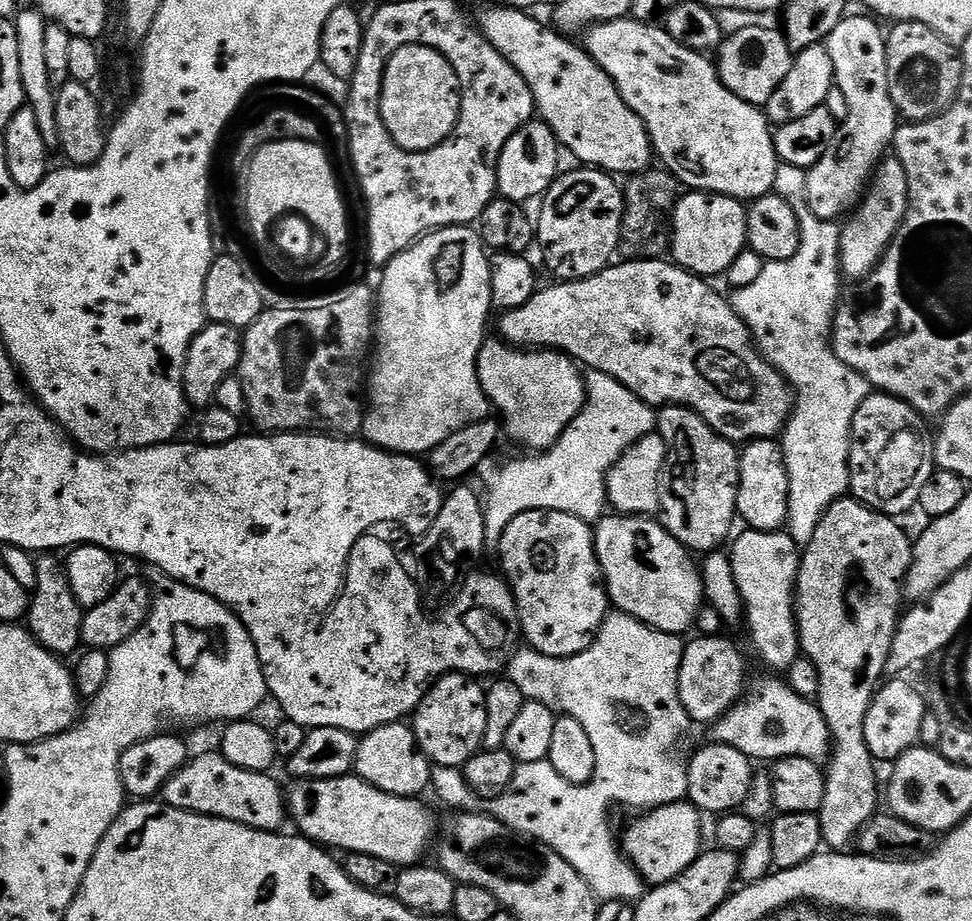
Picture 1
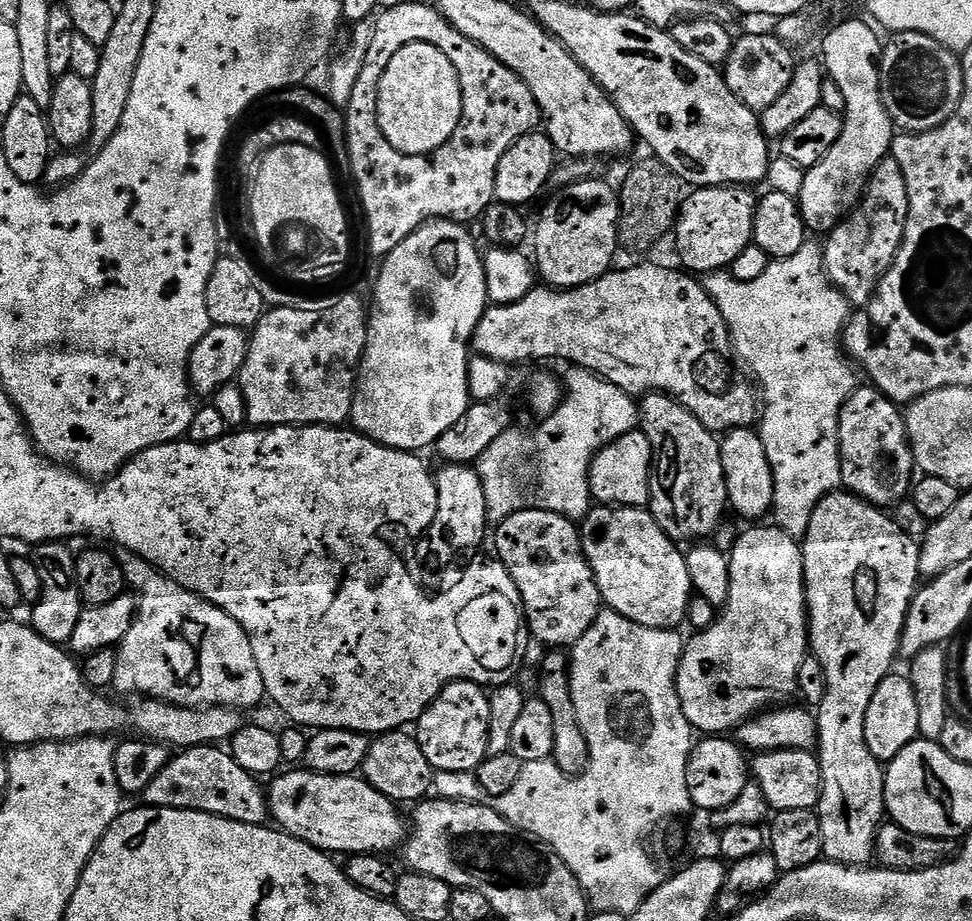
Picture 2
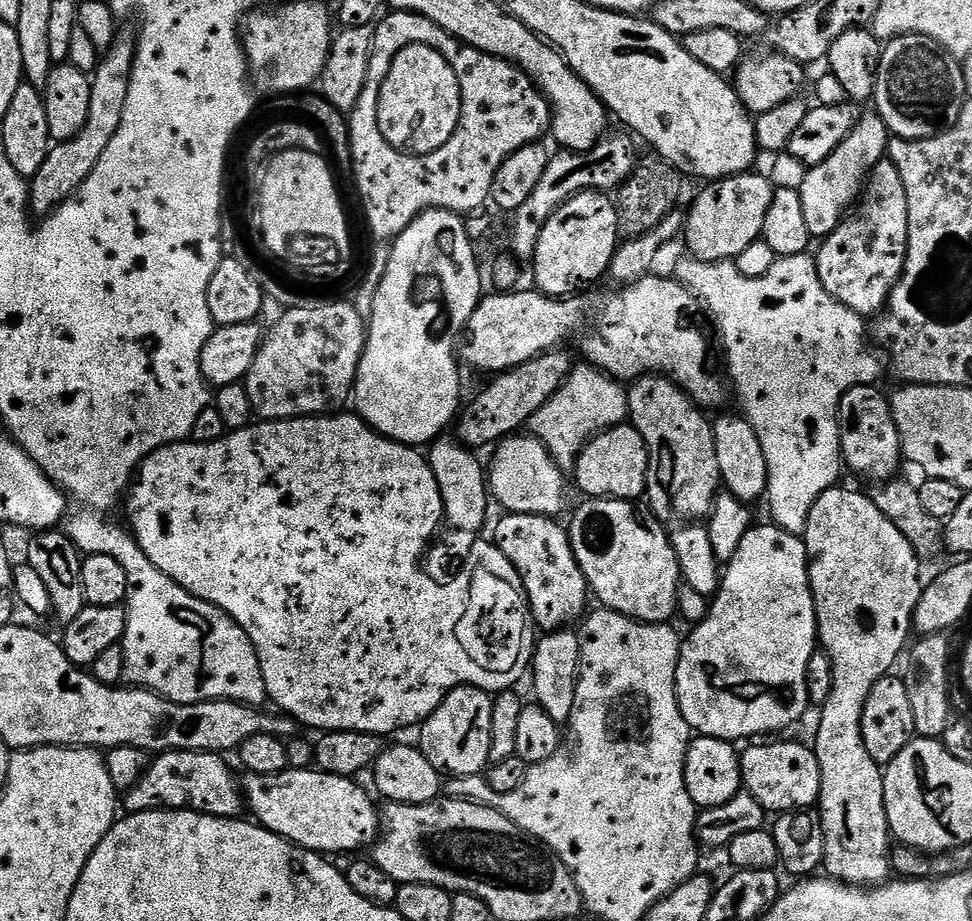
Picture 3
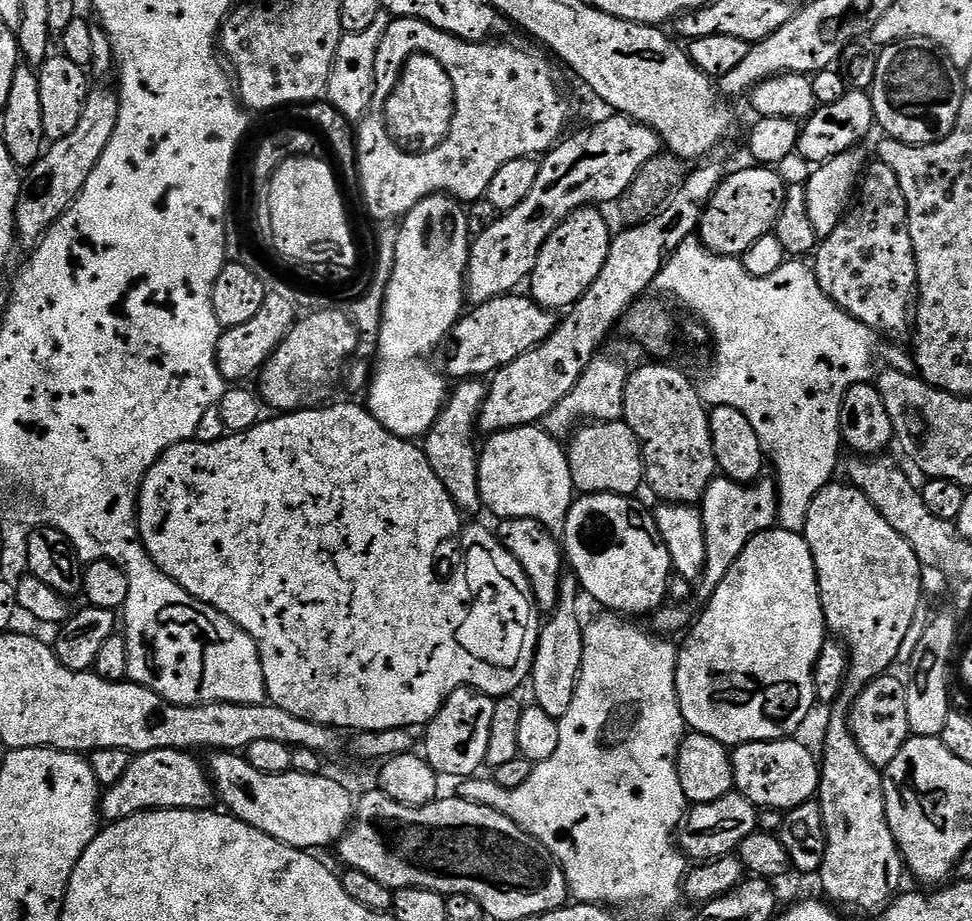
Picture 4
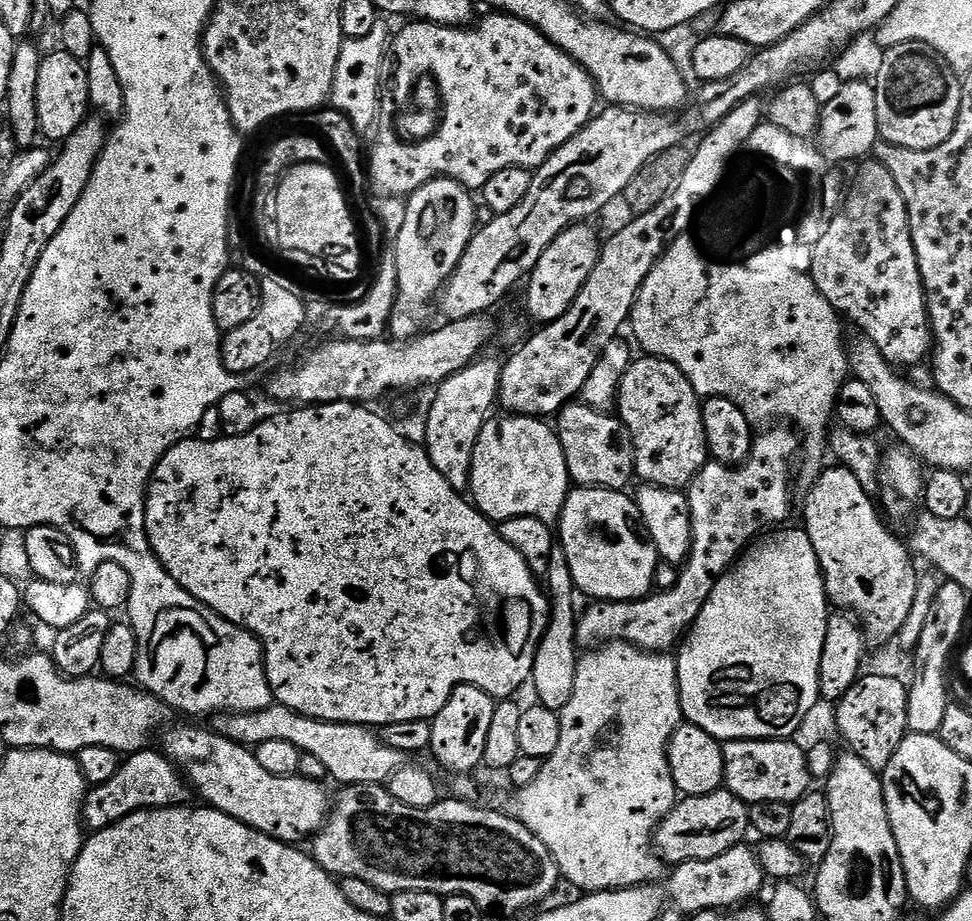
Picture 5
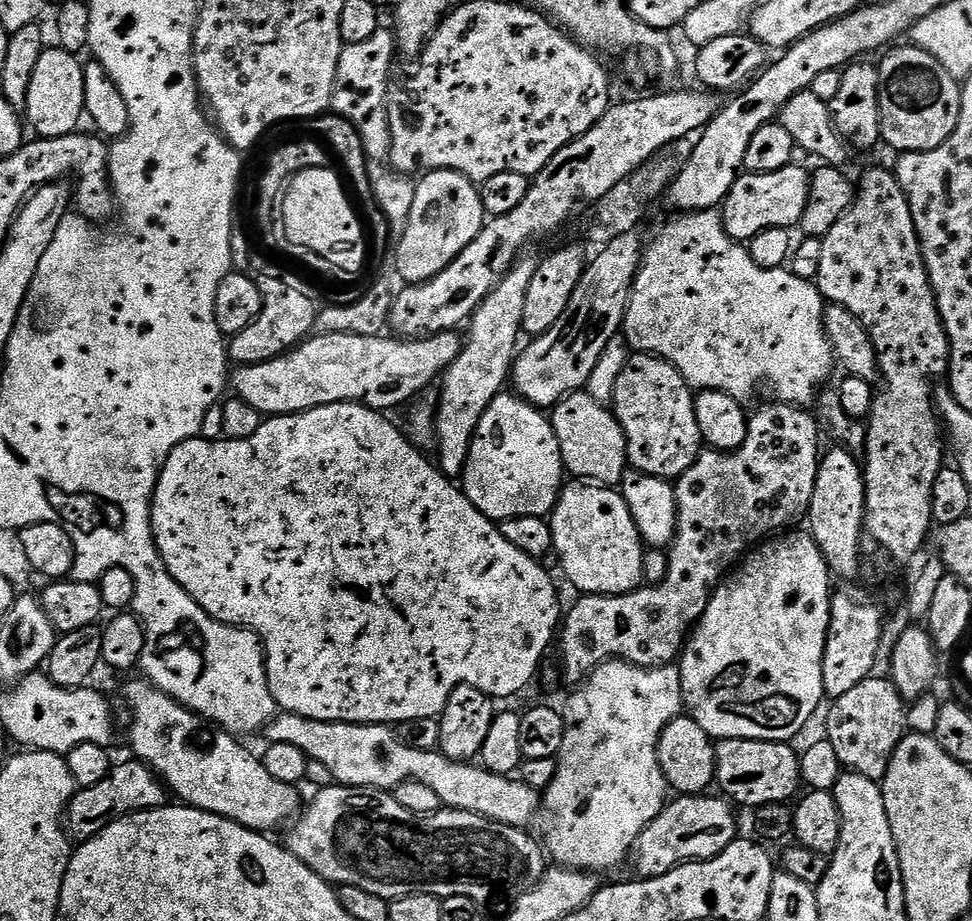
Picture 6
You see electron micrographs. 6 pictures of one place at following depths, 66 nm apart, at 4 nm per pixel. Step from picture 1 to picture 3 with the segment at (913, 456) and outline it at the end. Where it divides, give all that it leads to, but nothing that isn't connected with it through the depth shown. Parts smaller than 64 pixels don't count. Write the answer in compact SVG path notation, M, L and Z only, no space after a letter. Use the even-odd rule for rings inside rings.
M857 386L851 388L840 400L840 451L843 463L852 472L865 476L871 482L880 482L885 478L892 478L902 465L900 450L900 435L898 426L892 417L892 406L887 395L883 396L876 386Z

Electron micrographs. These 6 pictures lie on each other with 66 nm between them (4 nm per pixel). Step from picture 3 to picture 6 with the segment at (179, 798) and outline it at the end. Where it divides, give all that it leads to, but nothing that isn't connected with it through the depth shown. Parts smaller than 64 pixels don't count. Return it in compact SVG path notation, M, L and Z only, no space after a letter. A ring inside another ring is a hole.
M128 758L125 764L117 763L112 773L98 782L98 786L77 791L68 804L66 828L77 841L83 842L106 830L110 822L118 822L118 818L129 816L132 812L149 812L151 808L165 807L169 800L170 793L164 781L147 764Z

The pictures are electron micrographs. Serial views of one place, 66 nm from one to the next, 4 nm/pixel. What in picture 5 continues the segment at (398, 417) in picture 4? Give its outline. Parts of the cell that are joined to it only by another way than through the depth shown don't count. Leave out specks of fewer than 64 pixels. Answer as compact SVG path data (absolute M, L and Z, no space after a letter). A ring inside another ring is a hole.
M441 178L426 182L426 186L407 197L406 222L397 240L398 298L390 329L397 341L421 335L432 299L443 293L466 246L472 241L472 234L478 227L472 196L473 193L458 181Z

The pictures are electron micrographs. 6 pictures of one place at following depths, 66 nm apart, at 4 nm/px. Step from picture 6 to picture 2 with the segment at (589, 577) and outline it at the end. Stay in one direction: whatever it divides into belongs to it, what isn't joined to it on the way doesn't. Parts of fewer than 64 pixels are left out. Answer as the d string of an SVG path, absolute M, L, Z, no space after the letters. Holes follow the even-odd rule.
M596 506L584 517L579 529L580 544L596 579L600 599L611 611L651 628L675 629L680 626L676 624L683 622L688 607L694 601L690 570L686 570L686 555L676 549L679 548L677 541L664 533L647 507Z

